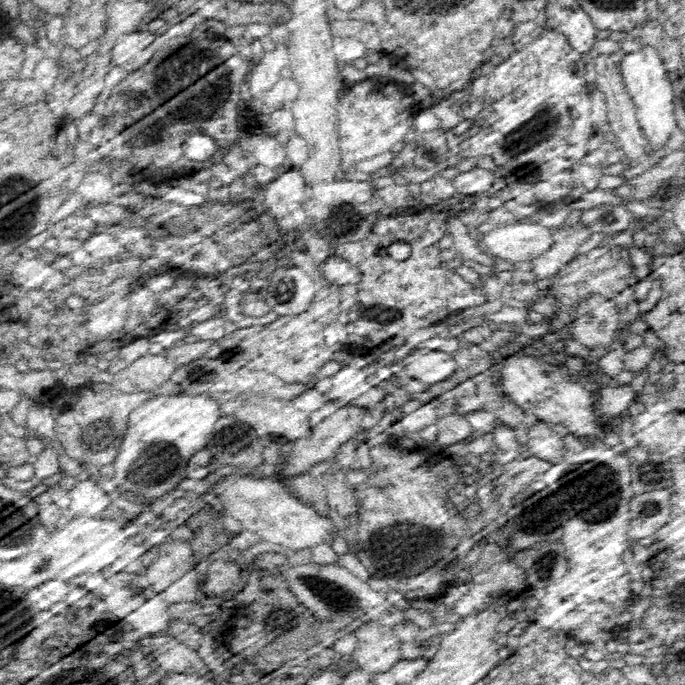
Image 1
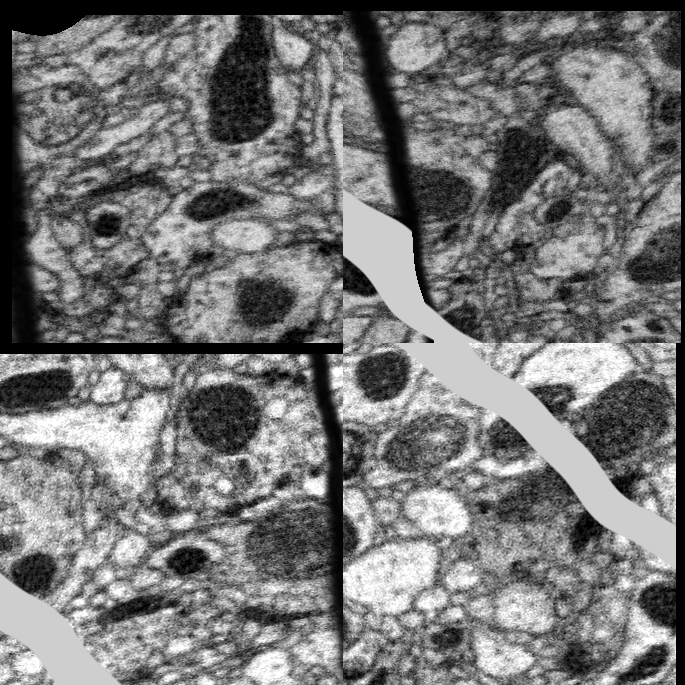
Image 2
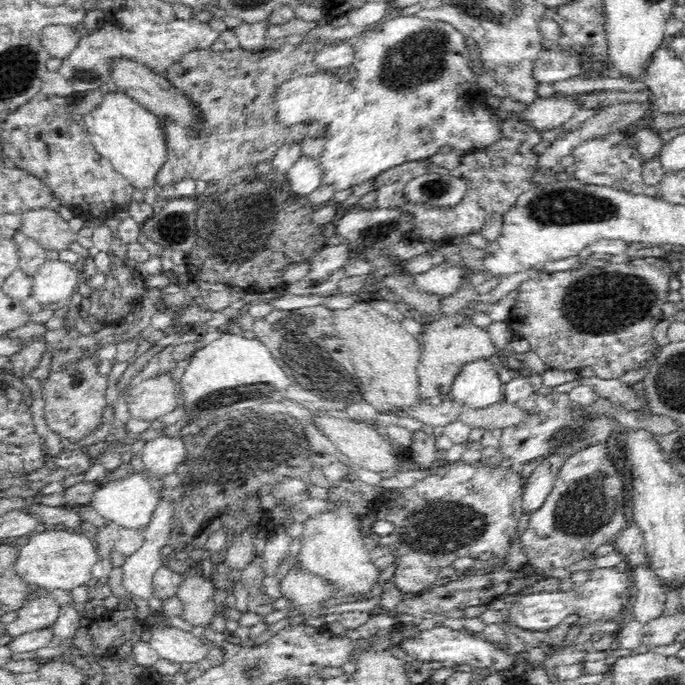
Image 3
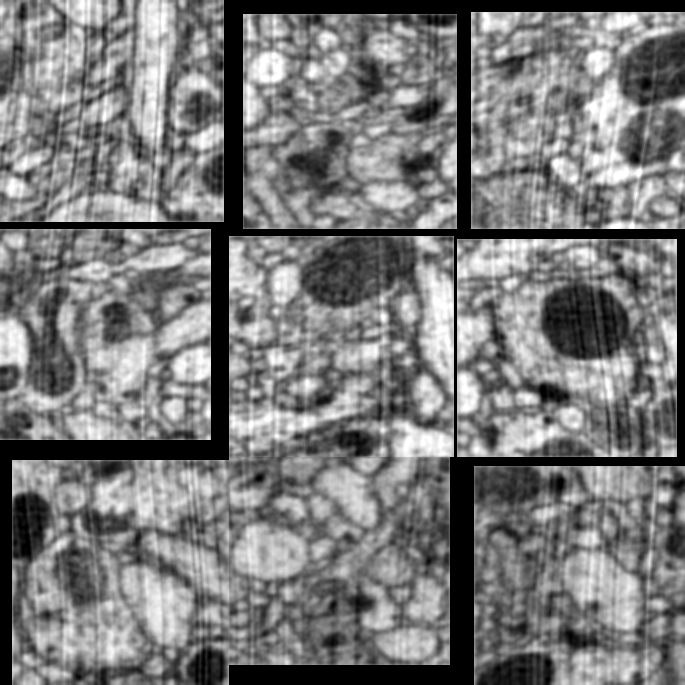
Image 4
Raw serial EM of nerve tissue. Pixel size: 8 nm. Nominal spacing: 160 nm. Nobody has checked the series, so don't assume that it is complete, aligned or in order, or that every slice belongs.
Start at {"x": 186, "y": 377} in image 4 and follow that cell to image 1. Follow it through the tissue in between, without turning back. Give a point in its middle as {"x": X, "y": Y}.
{"x": 428, "y": 366}

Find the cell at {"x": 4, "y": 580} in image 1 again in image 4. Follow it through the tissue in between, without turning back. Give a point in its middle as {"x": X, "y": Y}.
{"x": 273, "y": 553}

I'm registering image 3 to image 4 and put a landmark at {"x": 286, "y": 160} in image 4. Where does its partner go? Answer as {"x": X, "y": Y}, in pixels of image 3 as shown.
{"x": 56, "y": 376}

